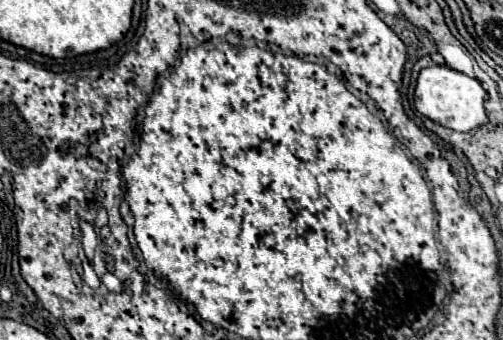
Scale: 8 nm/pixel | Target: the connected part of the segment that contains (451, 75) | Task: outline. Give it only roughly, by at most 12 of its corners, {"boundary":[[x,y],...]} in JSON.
{"boundary":[[429,66],[415,108],[457,132],[487,124],[485,90],[471,76]]}

